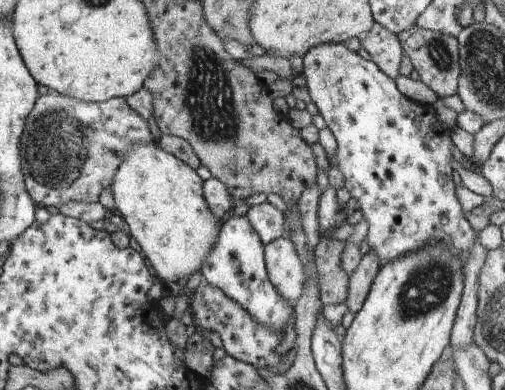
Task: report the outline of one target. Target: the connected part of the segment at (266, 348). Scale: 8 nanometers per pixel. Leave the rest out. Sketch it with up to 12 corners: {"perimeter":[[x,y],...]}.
{"perimeter":[[218,287],[189,294],[194,325],[230,357],[277,367],[281,333],[255,323]]}

